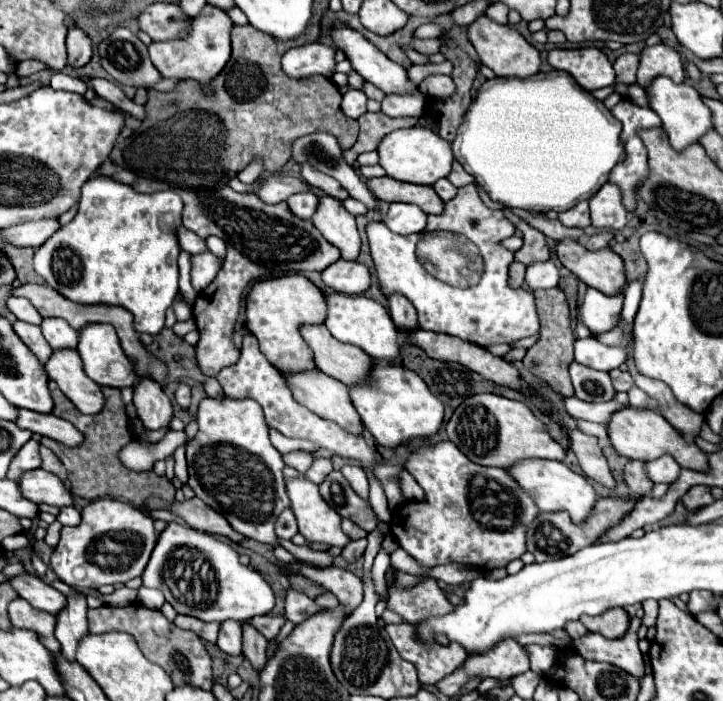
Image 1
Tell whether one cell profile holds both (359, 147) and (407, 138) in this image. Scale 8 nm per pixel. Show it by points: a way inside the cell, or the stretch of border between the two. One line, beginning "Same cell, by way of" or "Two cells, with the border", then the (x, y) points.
Two cells, with the border (376, 151), (379, 141), (381, 141), (381, 139), (385, 135), (388, 135), (389, 133), (396, 131), (397, 129), (415, 126)

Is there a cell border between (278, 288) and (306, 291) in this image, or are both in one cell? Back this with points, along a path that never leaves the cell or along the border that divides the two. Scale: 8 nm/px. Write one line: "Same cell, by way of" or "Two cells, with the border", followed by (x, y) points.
Same cell, by way of (292, 292)

